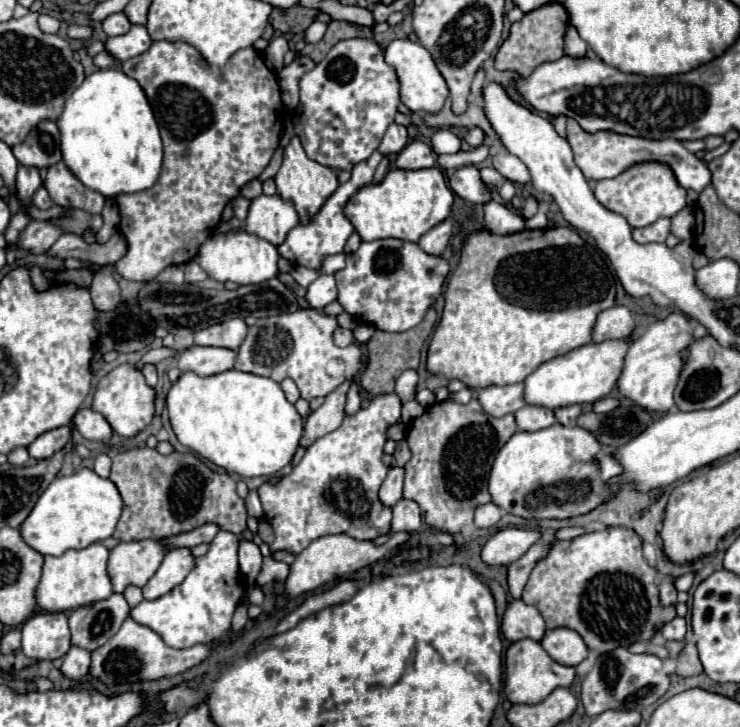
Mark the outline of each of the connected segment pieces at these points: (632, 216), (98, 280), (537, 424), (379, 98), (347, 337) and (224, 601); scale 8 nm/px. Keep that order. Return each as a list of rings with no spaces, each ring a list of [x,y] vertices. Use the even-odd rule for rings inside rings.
[[[635,163],[613,179],[601,179],[595,187],[595,199],[613,213],[627,219],[631,227],[647,227],[659,217],[673,217],[685,207],[687,191],[677,183],[673,169],[667,163]]]
[[[107,267],[99,273],[93,275],[93,283],[91,283],[91,301],[93,301],[93,307],[97,311],[109,311],[109,309],[115,309],[121,301],[121,293],[119,293],[119,285],[117,281],[113,279],[113,269]]]
[[[525,405],[517,413],[517,425],[521,431],[539,431],[557,423],[555,413],[551,409],[537,409],[535,405]]]
[[[371,39],[339,41],[321,63],[301,79],[301,99],[295,109],[295,135],[301,139],[309,159],[333,171],[351,171],[353,165],[371,157],[379,147],[385,129],[393,123],[399,105],[399,81],[395,69],[385,63],[383,51]]]
[[[337,327],[335,333],[333,333],[333,341],[335,341],[335,345],[339,345],[339,347],[347,347],[347,345],[353,343],[353,333],[351,333],[349,329]]]
[[[217,531],[213,541],[209,543],[209,551],[199,557],[199,565],[191,569],[183,583],[155,601],[141,601],[135,609],[131,609],[131,617],[137,623],[153,629],[173,649],[211,643],[225,635],[231,629],[235,607],[241,603],[245,593],[245,583],[237,563],[239,541],[241,539],[235,533]]]

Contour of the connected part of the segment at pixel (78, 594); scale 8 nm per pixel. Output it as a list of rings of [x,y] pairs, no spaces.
[[[93,543],[81,551],[65,551],[59,557],[45,555],[43,573],[35,589],[35,601],[43,611],[71,611],[93,601],[101,601],[113,593],[109,575],[107,575],[107,557],[109,551],[101,543]]]

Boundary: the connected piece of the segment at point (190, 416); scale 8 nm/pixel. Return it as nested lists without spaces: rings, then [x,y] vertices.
[[[237,369],[211,377],[183,373],[167,395],[167,411],[185,447],[239,477],[275,475],[291,463],[303,435],[303,417],[285,399],[279,383]]]

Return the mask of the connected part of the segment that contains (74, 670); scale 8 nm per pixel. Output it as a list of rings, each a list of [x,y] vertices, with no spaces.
[[[71,645],[71,649],[67,651],[67,655],[63,657],[63,665],[61,671],[67,679],[79,681],[81,677],[87,675],[89,671],[89,661],[91,661],[91,653],[87,649],[81,649],[77,645]]]

